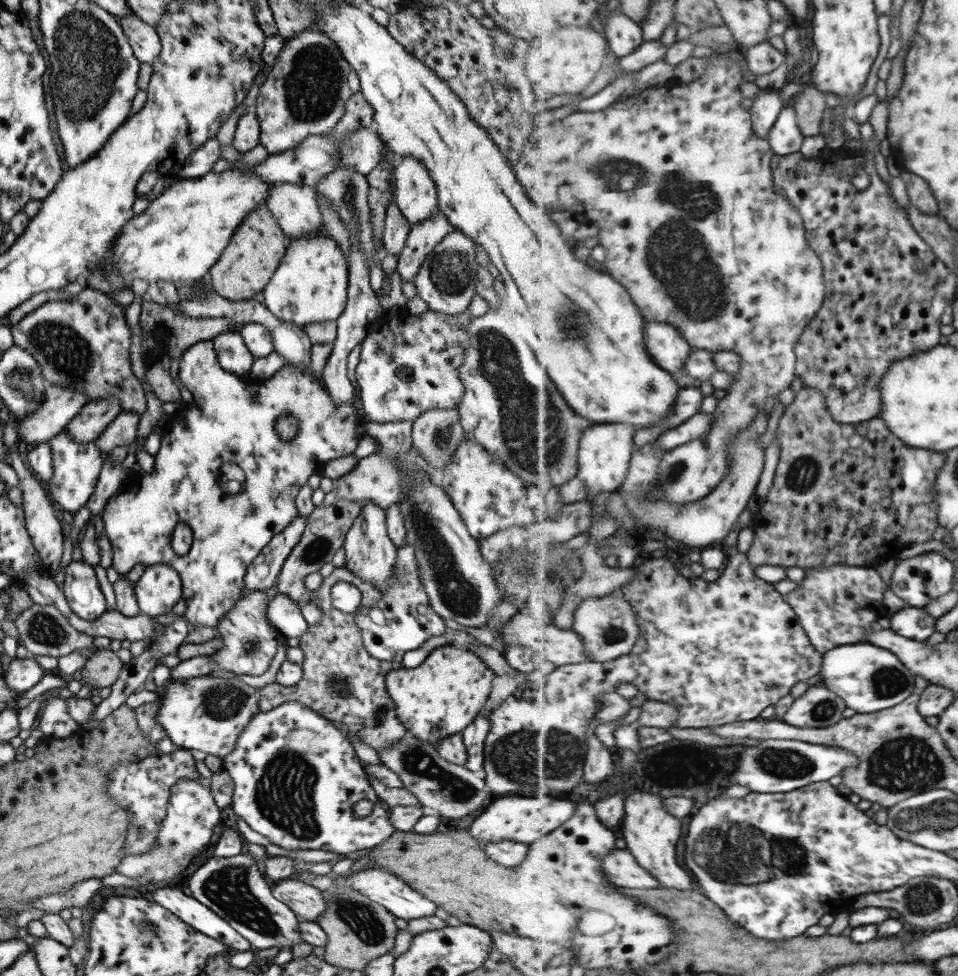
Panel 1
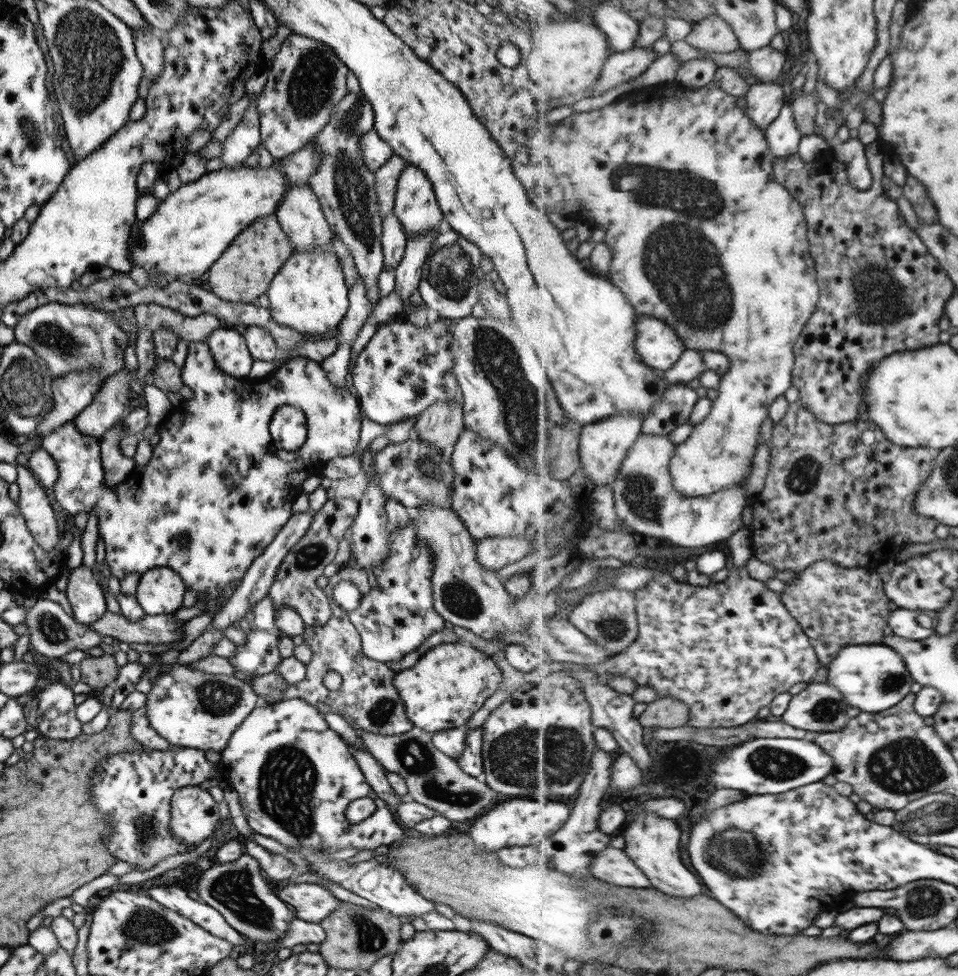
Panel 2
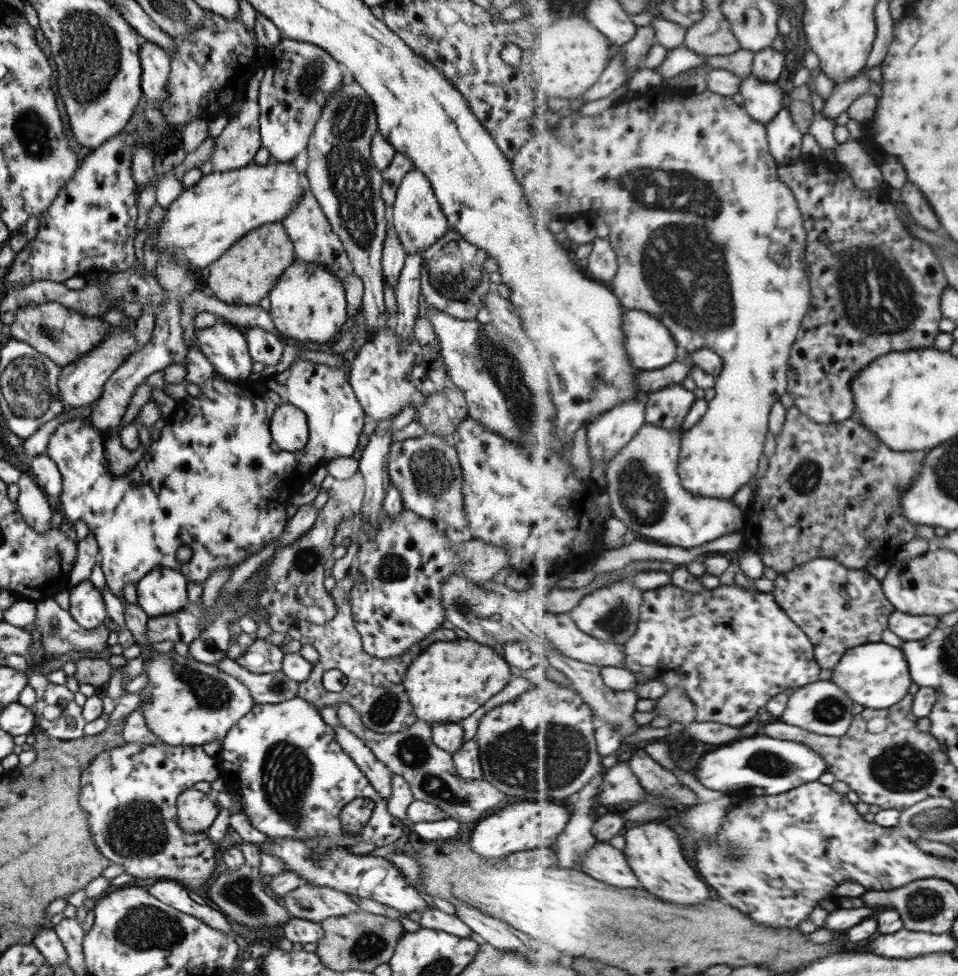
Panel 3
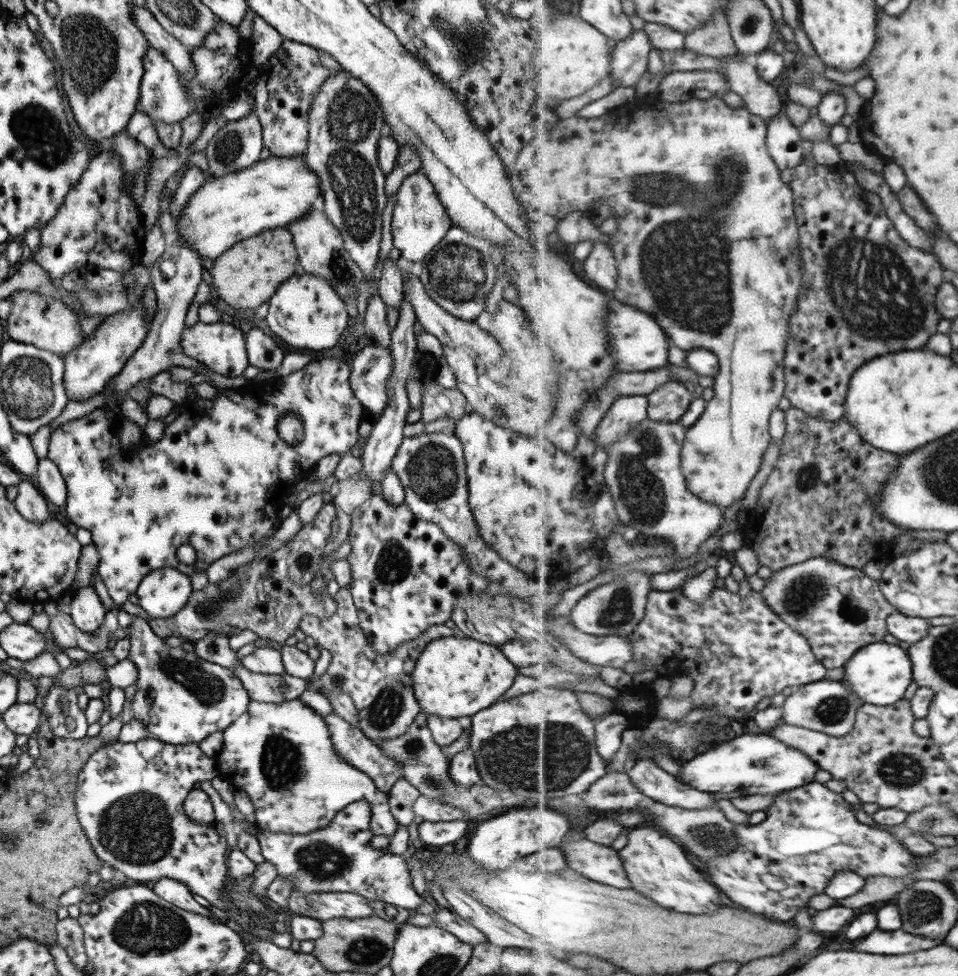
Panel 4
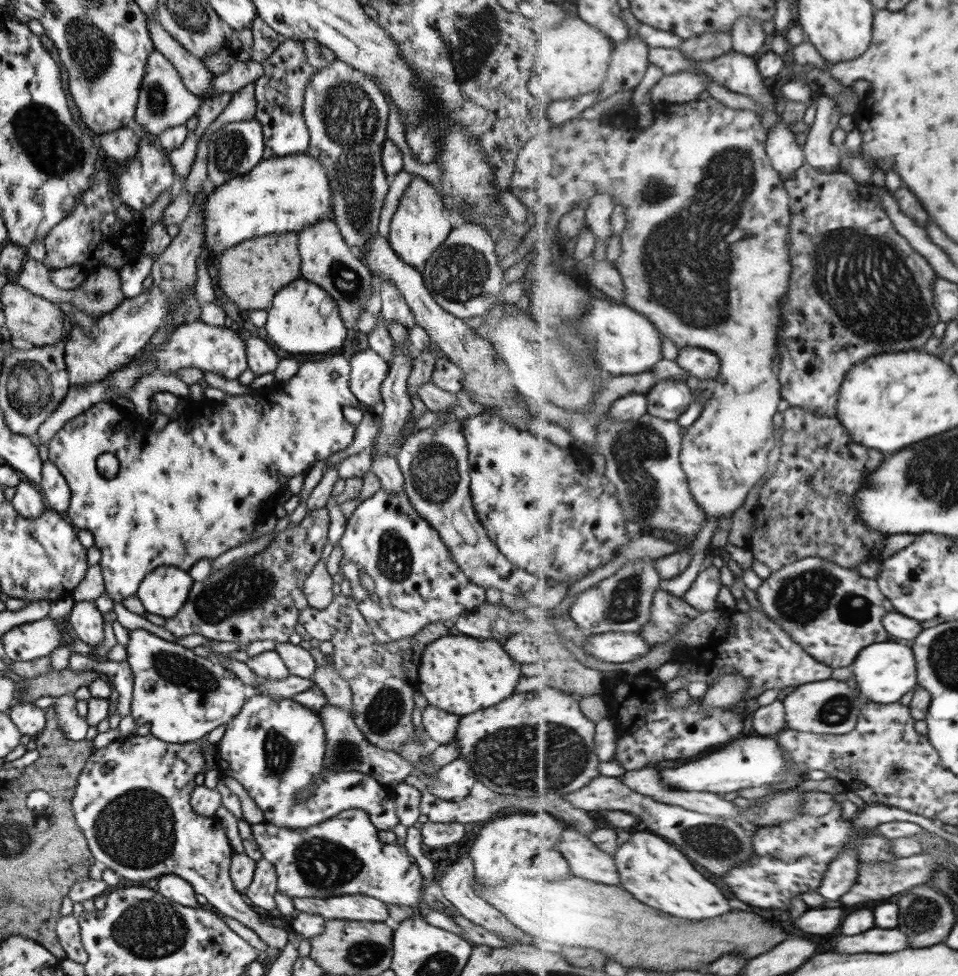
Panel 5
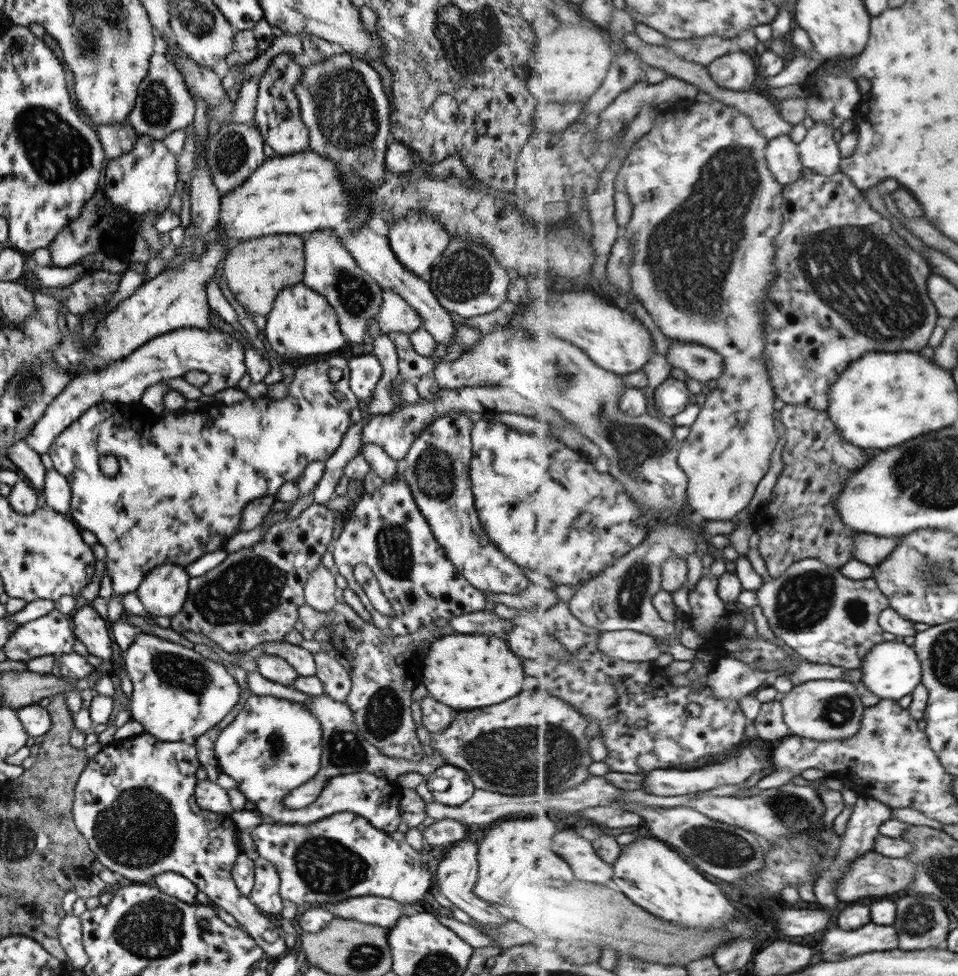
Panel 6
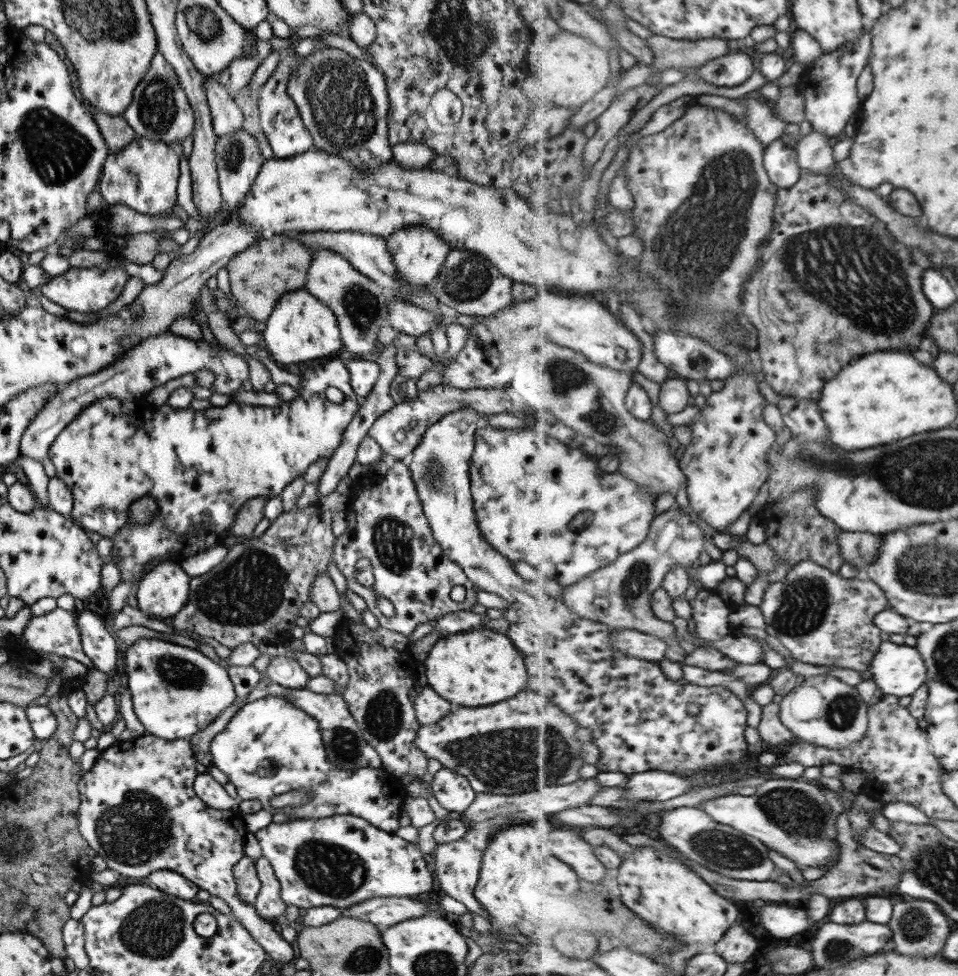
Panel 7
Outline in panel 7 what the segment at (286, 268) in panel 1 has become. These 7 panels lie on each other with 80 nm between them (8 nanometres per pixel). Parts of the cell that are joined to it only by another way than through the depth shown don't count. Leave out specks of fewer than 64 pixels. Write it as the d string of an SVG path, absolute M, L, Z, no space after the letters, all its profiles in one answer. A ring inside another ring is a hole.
M304 288L285 292L268 318L264 321L265 329L262 346L267 354L279 365L292 365L318 358L327 358L342 347L335 315L317 298L309 295Z

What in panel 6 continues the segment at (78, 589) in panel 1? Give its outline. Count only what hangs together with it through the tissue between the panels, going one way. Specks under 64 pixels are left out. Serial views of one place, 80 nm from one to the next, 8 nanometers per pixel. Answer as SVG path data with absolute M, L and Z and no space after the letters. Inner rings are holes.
M83 605L69 615L74 638L81 642L89 655L102 660L101 668L110 664L111 640L107 635L107 625L89 605Z

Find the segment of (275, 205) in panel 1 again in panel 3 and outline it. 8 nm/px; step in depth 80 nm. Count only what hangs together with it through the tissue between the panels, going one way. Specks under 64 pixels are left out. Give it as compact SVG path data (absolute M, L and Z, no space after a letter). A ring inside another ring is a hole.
M311 191L304 192L304 195L293 205L280 223L292 242L295 259L323 265L340 280L340 283L344 283L343 279L352 271L350 260L345 258L346 252L343 252L341 241L333 234L328 220L323 216L321 207Z

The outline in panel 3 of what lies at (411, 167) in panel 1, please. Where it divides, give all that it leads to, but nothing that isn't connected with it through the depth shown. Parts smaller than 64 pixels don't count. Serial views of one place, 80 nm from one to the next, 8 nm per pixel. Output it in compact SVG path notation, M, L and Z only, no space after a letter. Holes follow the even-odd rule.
M414 168L401 177L400 183L396 186L394 201L390 209L392 210L392 225L406 254L422 253L449 230L429 181L422 172Z

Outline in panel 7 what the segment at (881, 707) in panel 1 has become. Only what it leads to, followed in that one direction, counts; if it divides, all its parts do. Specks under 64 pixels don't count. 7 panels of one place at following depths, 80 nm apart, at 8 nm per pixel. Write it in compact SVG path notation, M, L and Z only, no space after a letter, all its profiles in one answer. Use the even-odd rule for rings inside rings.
M885 641L873 659L871 673L883 696L911 697L925 686L928 665L916 646Z

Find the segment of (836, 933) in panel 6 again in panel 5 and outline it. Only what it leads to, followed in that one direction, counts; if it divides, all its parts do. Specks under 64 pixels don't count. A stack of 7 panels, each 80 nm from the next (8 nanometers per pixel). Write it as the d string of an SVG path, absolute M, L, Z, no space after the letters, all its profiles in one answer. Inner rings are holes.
M873 928L871 932L863 932L859 936L837 936L837 944L833 952L847 952L847 954L859 954L859 952L875 952L875 954L889 954L890 952L904 951L909 948L909 938L899 928L883 930Z

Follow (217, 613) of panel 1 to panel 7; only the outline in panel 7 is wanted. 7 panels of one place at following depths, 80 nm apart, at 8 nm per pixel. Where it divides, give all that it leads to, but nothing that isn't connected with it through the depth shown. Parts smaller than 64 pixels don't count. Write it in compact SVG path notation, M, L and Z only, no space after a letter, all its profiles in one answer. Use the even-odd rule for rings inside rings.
M333 359L323 364L323 366L306 369L300 377L303 380L300 380L301 388L296 390L297 396L290 401L283 401L279 403L279 406L272 406L271 408L268 406L229 402L227 394L219 393L209 394L209 397L205 398L205 404L201 404L201 408L173 408L166 402L160 407L153 407L151 403L147 401L141 402L137 398L119 400L118 398L106 396L105 398L94 400L89 406L86 406L59 432L59 435L57 435L55 441L49 447L48 459L55 468L56 477L66 484L66 487L72 494L72 509L70 510L69 517L86 532L97 532L102 538L108 538L112 542L110 553L114 558L112 562L119 569L121 583L131 583L133 581L133 583L138 584L144 576L143 572L141 572L144 568L143 566L158 556L170 556L170 558L173 556L173 560L178 562L178 560L193 556L206 548L211 548L222 543L222 540L227 536L228 528L235 518L235 513L244 502L258 496L266 496L268 499L277 496L285 488L285 485L293 482L295 478L302 476L305 469L314 460L331 456L331 453L340 444L343 431L345 431L345 428L349 425L349 421L358 409L360 399L352 391L349 374L342 359ZM327 386L338 388L344 396L344 401L342 403L331 403L325 399L323 390ZM142 496L155 498L157 500L155 502L157 510L149 522L135 524L128 517L128 508Z

